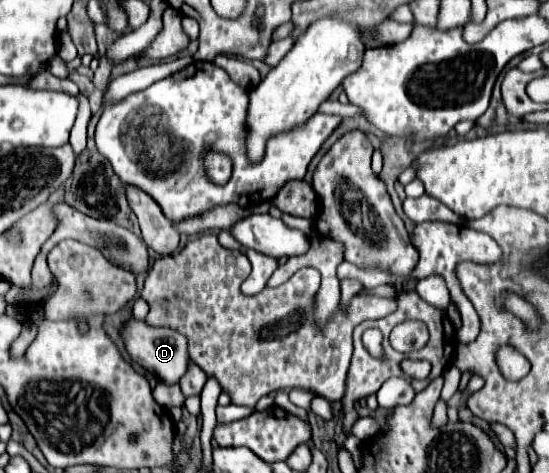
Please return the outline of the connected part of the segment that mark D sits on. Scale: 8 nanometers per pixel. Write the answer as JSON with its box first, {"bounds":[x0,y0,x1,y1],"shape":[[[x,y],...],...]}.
{"bounds":[120,321,190,385],"shape":[[[128,321],[122,329],[120,329],[122,337],[124,337],[124,345],[132,357],[132,361],[136,361],[140,367],[144,367],[148,373],[152,373],[156,379],[174,385],[180,383],[180,379],[184,377],[184,373],[188,371],[188,363],[190,363],[190,355],[188,355],[188,339],[172,329],[158,329],[158,327],[150,327],[146,325],[146,321]]]}

